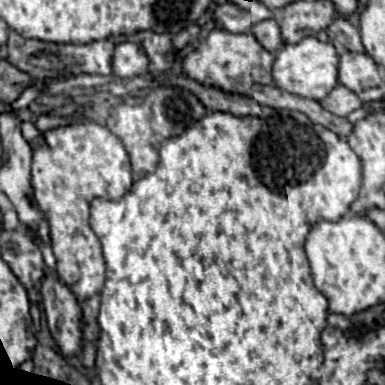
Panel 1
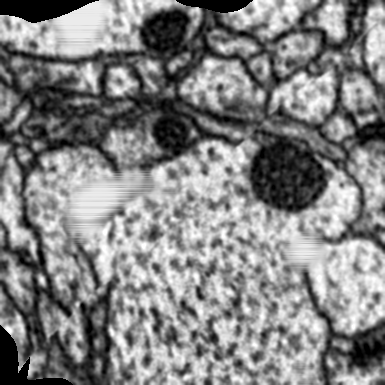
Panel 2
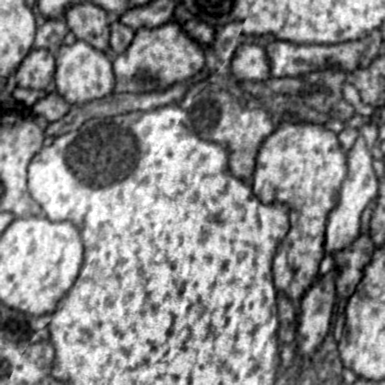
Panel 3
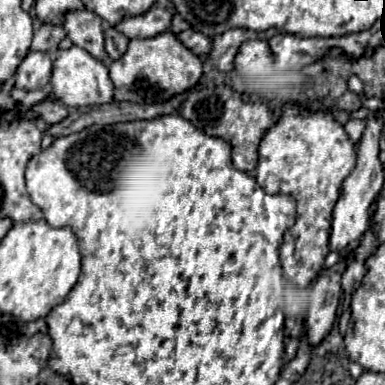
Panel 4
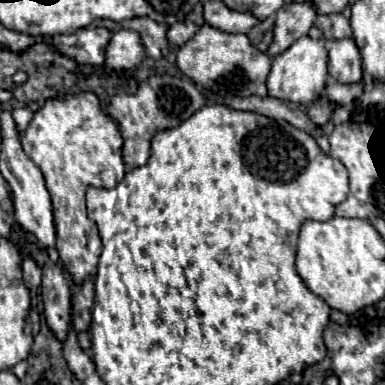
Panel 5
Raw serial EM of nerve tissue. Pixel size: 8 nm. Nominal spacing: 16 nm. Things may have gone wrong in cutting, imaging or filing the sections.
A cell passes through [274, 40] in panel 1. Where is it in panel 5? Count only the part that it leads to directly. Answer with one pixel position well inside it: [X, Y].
[261, 36]

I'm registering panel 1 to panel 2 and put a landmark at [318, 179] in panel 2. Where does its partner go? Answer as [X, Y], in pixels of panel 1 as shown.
[317, 152]

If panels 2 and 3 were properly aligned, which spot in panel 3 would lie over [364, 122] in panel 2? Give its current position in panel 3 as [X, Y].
[25, 99]

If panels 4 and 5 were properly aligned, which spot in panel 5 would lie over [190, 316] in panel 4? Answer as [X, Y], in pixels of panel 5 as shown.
[184, 305]

